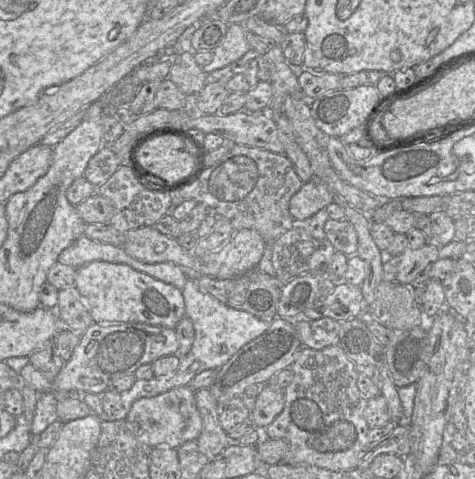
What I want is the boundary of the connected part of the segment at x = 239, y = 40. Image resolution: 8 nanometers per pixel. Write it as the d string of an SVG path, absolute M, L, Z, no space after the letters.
M229 24L223 43L212 50L212 61L202 70L209 74L240 59L251 47L246 39L247 30L241 24Z

